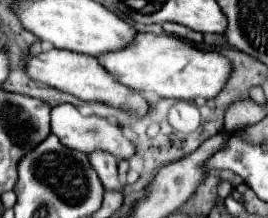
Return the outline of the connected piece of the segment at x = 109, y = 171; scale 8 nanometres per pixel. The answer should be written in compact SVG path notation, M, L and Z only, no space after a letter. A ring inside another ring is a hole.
M92 151L92 153L88 153L88 161L94 167L94 171L98 173L98 177L106 189L120 189L118 169L116 169L118 159L114 155L110 155L106 151Z

